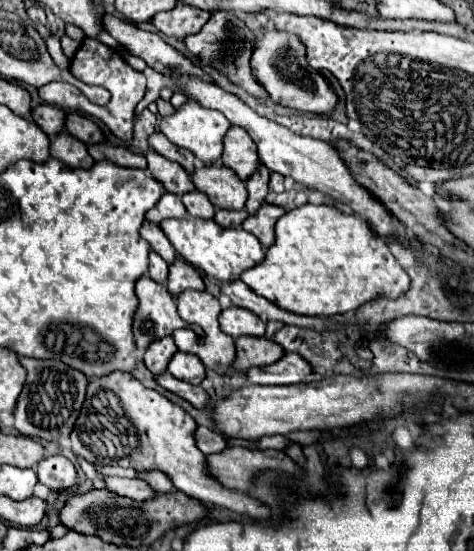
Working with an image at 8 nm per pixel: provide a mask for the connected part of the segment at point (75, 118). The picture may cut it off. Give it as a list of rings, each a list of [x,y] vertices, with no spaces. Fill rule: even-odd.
[[[76,112],[66,116],[66,130],[68,130],[74,138],[82,140],[84,144],[98,144],[98,142],[104,140],[102,130],[100,130],[90,118],[86,118],[86,116],[82,116],[82,114],[76,114]]]

